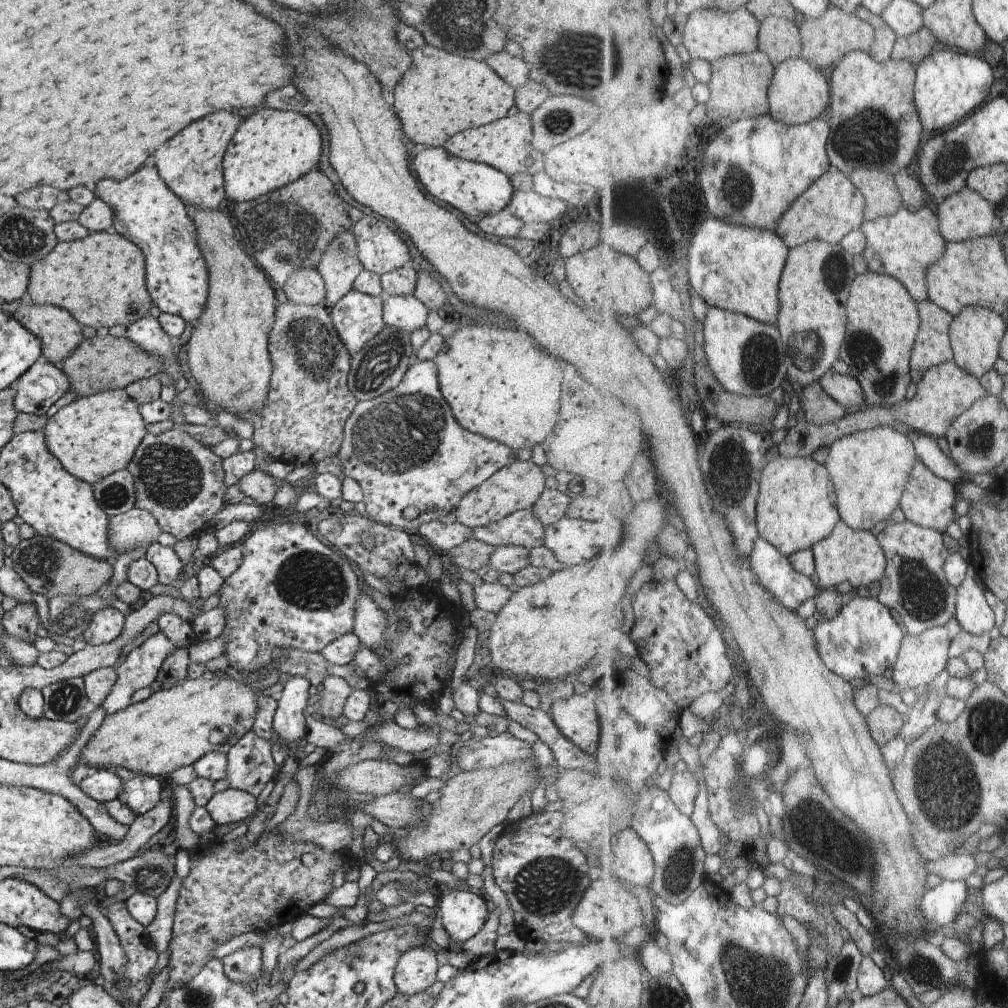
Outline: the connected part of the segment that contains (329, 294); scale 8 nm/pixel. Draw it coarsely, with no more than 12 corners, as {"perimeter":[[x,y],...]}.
{"perimeter":[[351,228],[336,233],[316,269],[329,309],[363,271]]}

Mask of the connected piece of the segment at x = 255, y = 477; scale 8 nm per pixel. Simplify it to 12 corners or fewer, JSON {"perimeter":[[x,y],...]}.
{"perimeter":[[254,469],[237,483],[260,505],[272,507],[278,486],[287,482]]}

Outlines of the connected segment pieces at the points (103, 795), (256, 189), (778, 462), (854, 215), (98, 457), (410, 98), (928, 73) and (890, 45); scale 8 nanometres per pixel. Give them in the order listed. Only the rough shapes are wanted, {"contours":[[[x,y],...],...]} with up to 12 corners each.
{"contours":[[[95,769],[80,790],[96,802],[112,802],[123,780],[113,770]],[[260,106],[223,158],[225,196],[250,202],[318,169],[302,113]],[[780,455],[765,468],[761,537],[789,557],[843,519],[826,464]],[[834,168],[777,231],[792,249],[841,243],[867,221],[868,199]],[[126,389],[78,398],[46,444],[96,484],[127,469],[147,424]],[[432,45],[394,86],[404,134],[442,147],[507,116],[486,61]],[[938,51],[919,65],[929,131],[988,102],[996,68],[975,53]],[[862,5],[857,15],[876,25],[872,56],[892,60],[900,36],[884,15]]]}

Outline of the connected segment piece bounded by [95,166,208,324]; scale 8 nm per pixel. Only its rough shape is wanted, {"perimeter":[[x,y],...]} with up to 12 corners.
{"perimeter":[[154,166],[95,196],[144,253],[161,312],[194,324],[208,266],[185,204]]}

